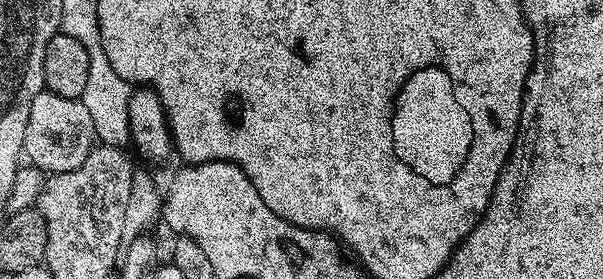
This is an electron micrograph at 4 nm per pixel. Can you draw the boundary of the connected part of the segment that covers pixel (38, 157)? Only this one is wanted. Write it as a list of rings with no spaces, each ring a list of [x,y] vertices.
[[[43,90],[31,102],[31,114],[27,118],[25,127],[25,151],[24,155],[29,156],[28,163],[32,167],[40,168],[46,174],[56,174],[59,172],[70,172],[75,170],[87,158],[87,154],[95,147],[95,137],[93,135],[93,123],[91,114],[87,114],[87,106],[83,106],[81,100],[71,98],[59,98],[59,94]]]

